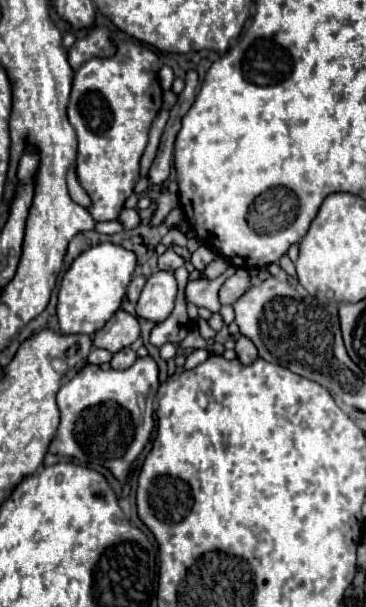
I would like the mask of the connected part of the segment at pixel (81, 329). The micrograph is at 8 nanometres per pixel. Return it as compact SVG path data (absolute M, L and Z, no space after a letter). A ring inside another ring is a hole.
M112 242L92 246L78 258L74 258L70 268L62 276L62 284L58 290L56 310L60 330L64 330L64 334L94 334L96 330L100 330L100 326L104 326L120 308L134 268L136 254Z

